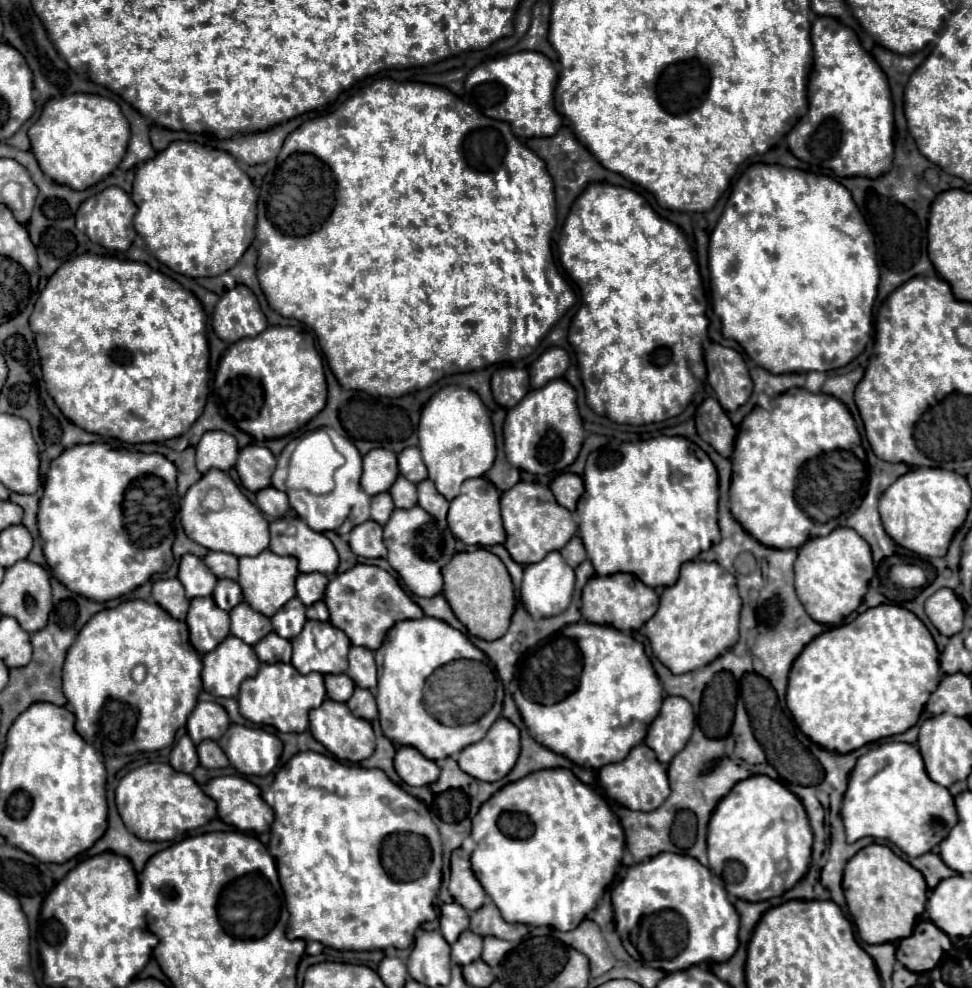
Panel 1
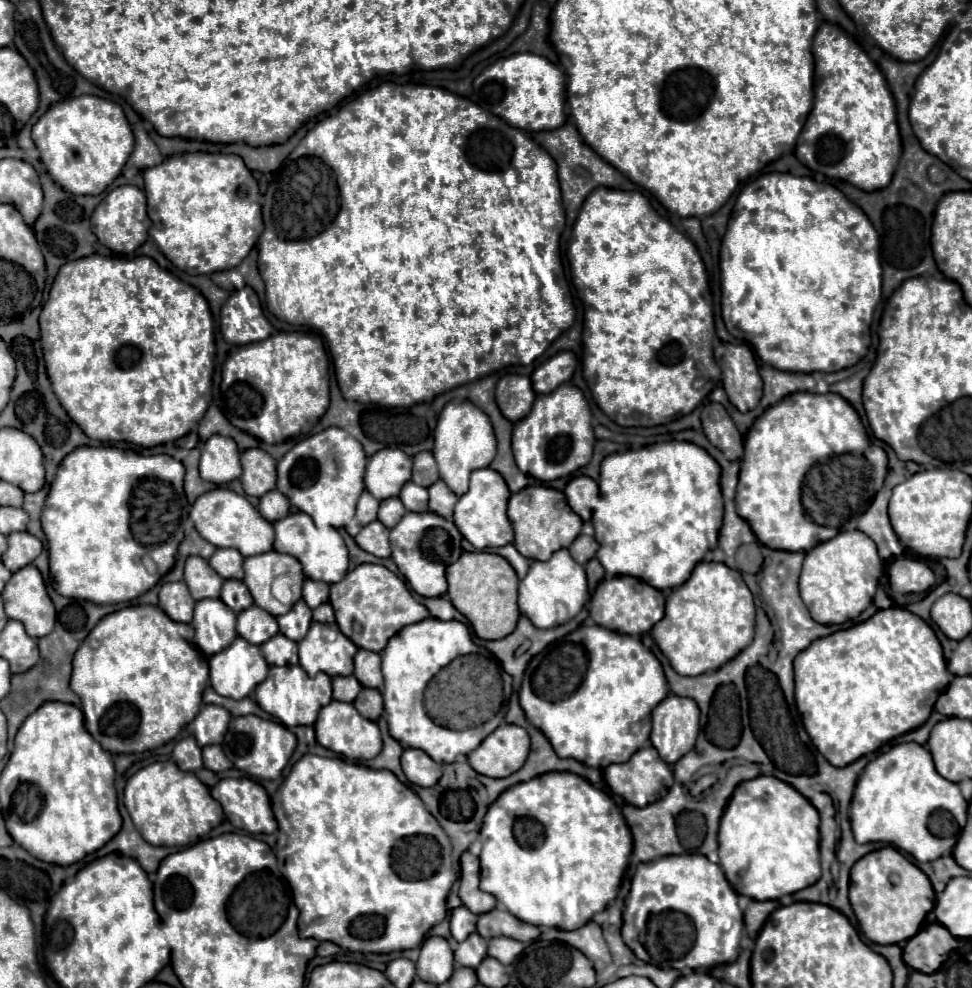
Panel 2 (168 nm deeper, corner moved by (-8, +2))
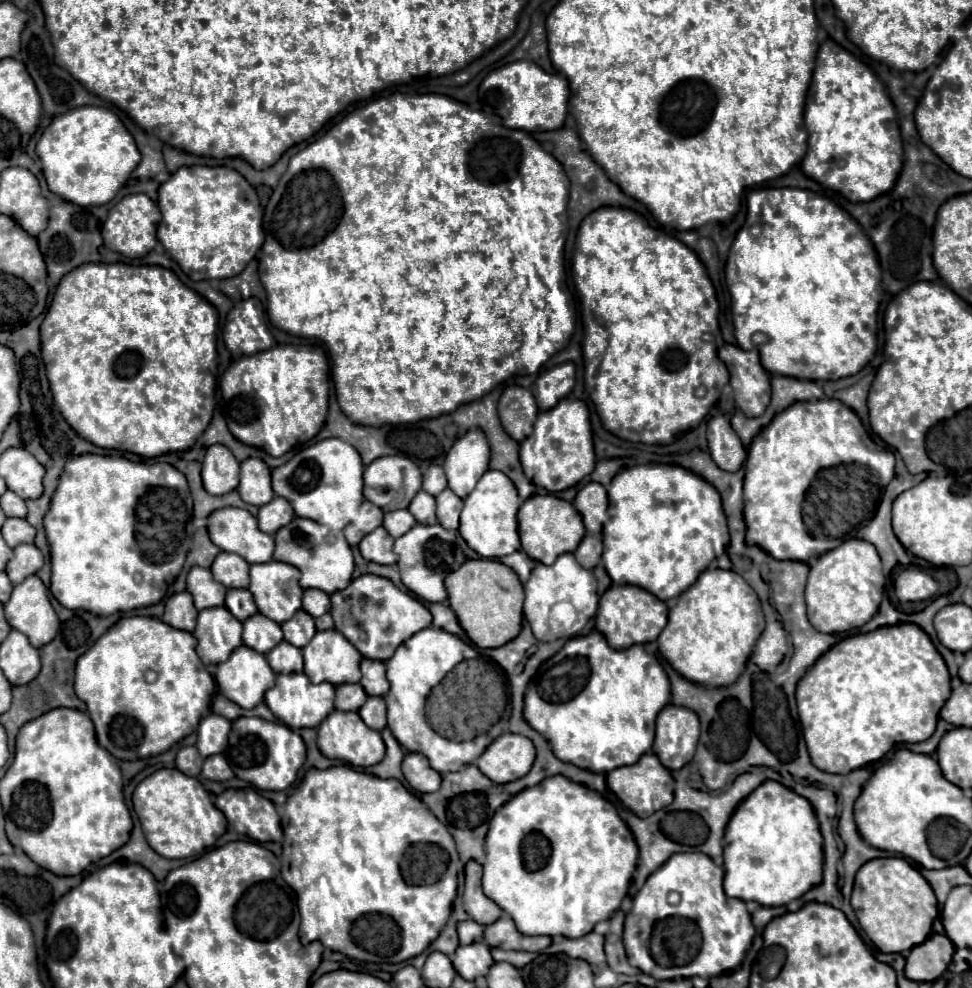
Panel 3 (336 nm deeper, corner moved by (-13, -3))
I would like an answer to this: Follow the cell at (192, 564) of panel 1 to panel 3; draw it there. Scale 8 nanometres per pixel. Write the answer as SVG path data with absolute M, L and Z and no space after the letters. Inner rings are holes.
M191 567L187 575L187 591L193 595L195 607L199 611L207 607L223 605L223 597L227 593L225 585L215 581L211 571L205 567Z

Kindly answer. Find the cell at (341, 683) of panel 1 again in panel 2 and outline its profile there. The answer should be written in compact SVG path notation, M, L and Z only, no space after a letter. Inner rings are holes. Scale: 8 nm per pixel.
M334 676L332 678L332 688L334 688L334 700L340 702L354 702L358 692L362 690L362 684L354 676Z

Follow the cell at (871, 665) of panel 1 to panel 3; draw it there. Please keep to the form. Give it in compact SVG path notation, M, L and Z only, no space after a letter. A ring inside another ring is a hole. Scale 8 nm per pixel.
M915 623L879 627L871 633L851 635L819 657L797 685L797 709L803 737L815 767L847 775L853 769L879 761L897 743L919 743L933 735L939 709L951 695L951 677L931 637Z

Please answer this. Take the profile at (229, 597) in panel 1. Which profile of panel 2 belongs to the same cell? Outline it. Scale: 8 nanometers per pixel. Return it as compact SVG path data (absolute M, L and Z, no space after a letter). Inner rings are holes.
M226 580L224 586L222 586L222 596L220 598L236 614L242 612L242 610L246 610L246 608L250 608L254 604L254 600L252 600L246 584L240 582L240 580Z

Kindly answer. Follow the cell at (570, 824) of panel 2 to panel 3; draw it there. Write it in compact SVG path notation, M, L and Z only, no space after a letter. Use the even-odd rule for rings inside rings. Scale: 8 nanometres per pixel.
M559 775L523 789L499 807L499 813L489 821L485 849L483 891L527 935L587 935L599 921L609 919L619 909L637 867L637 844L615 805L597 791Z

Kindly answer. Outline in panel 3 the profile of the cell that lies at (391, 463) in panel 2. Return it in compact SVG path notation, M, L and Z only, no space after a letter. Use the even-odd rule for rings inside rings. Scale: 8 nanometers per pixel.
M379 457L365 467L363 495L383 511L405 509L421 489L421 471L407 457Z

